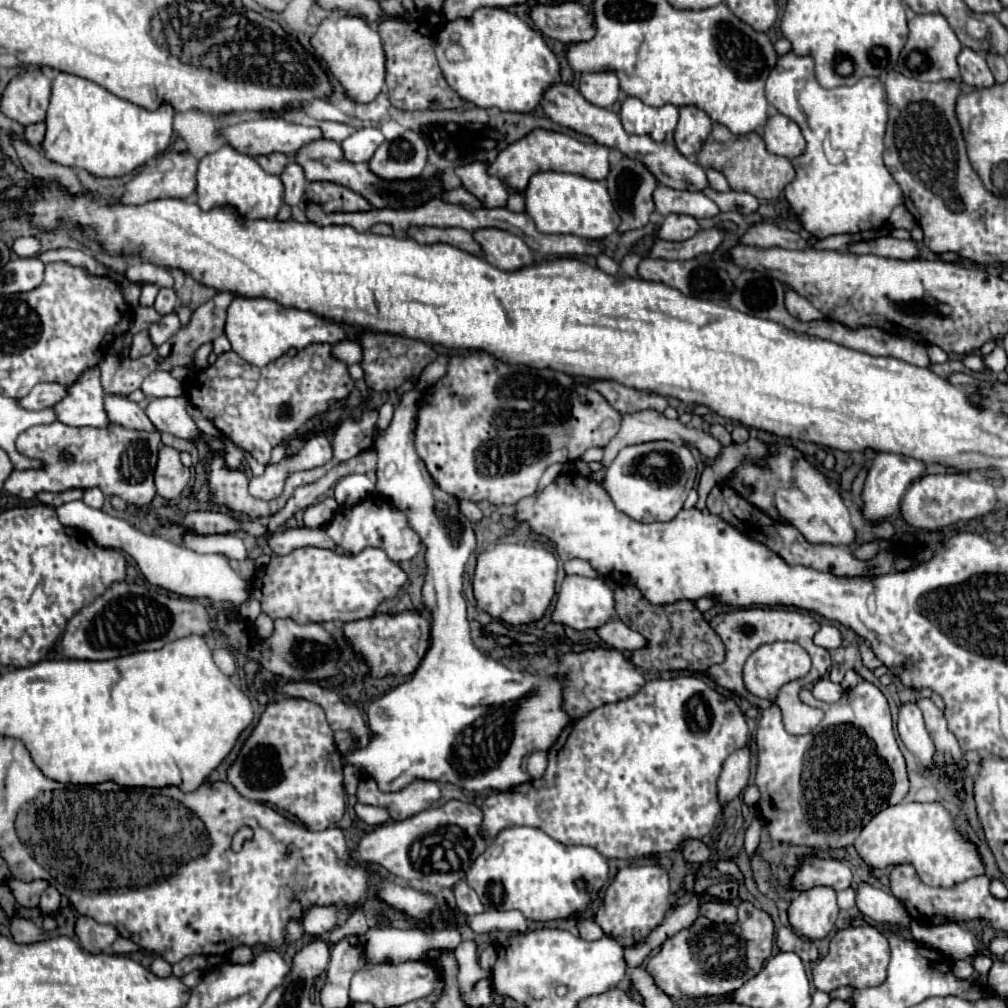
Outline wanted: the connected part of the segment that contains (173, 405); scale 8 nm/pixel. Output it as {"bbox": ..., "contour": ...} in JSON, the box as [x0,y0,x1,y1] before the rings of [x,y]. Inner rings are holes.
{"bbox":[146,397,200,441],"contour":[[[186,397],[154,399],[146,407],[146,415],[158,427],[158,431],[168,431],[180,439],[192,441],[200,437],[200,429],[186,413],[186,405],[188,405]]]}

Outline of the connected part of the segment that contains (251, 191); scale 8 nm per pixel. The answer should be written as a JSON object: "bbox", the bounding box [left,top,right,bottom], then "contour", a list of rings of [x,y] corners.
{"bbox":[198,145,284,219],"contour":[[[224,145],[214,153],[208,153],[200,159],[198,165],[198,205],[204,211],[220,205],[232,205],[238,209],[240,215],[246,219],[276,219],[282,199],[284,199],[284,185],[278,175],[266,173],[254,157],[238,153],[234,147]]]}

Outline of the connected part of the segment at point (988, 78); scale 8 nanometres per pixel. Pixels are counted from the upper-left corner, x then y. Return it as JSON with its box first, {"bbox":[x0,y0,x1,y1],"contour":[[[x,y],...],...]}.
{"bbox":[958,47,994,89],"contour":[[[964,47],[962,53],[958,55],[958,65],[960,65],[960,75],[962,75],[962,81],[970,87],[976,87],[976,89],[982,89],[982,87],[992,87],[994,85],[994,77],[992,77],[992,71],[988,69],[986,65],[986,59]]]}

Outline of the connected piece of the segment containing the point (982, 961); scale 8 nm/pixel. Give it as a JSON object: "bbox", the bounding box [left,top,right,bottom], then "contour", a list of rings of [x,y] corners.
{"bbox":[972,955,992,983],"contour":[[[976,955],[974,961],[972,961],[972,965],[974,965],[974,971],[980,975],[978,983],[986,983],[986,975],[988,975],[988,971],[992,967],[992,959],[986,957],[986,955]]]}

